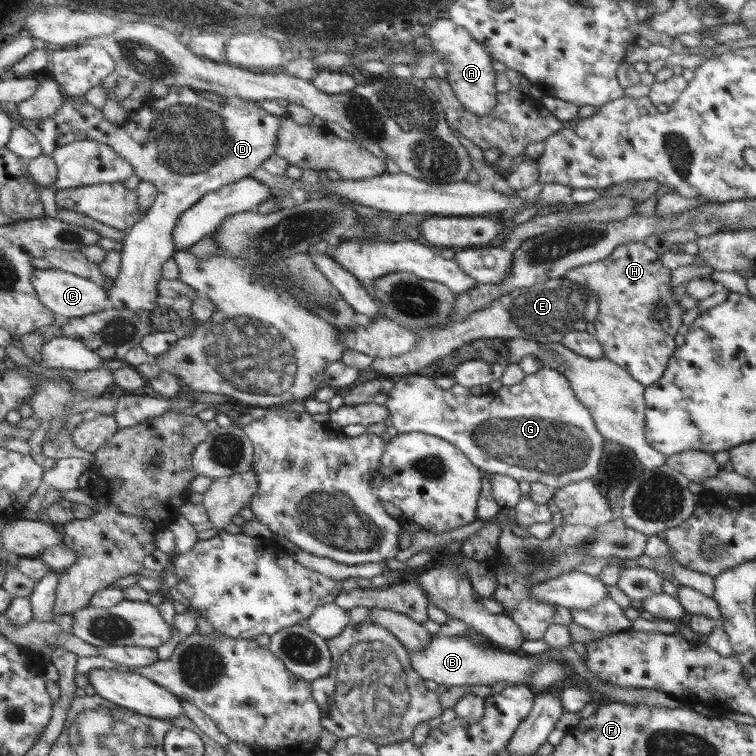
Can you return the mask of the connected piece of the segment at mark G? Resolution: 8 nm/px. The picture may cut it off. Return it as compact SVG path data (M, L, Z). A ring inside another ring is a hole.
M544 366L534 374L526 375L518 384L502 385L496 391L485 389L478 395L469 396L456 395L452 389L442 389L432 376L412 374L398 378L389 394L387 405L392 411L393 426L399 434L420 432L449 440L482 472L503 474L518 481L542 482L555 490L579 480L592 479L600 471L605 440L597 432L589 410L576 398L570 382L556 369ZM470 442L476 442L474 450L484 450L488 454L476 454L470 450Z

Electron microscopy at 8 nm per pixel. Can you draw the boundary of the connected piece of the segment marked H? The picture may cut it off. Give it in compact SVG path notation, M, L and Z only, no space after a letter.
M630 241L612 249L610 256L590 264L572 268L565 273L571 282L588 288L598 300L598 315L594 322L596 340L602 344L604 357L624 368L634 380L645 387L654 384L666 370L668 359L676 348L674 336L682 326L682 316L687 311L680 305L681 289L672 286L670 268L662 263L660 255L645 242Z

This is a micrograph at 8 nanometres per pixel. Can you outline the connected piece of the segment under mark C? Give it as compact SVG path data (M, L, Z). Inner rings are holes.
M36 269L32 270L33 284L37 289L41 301L54 310L61 318L80 318L89 314L96 314L111 307L108 290L96 281L86 279L84 276L77 276L76 273L66 272L66 269Z

